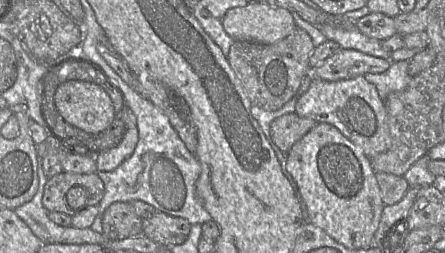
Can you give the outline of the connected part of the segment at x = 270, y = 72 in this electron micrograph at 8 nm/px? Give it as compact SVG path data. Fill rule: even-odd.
M296 27L287 37L273 44L235 40L227 61L251 104L265 111L277 111L295 96L303 77L311 70L309 57L314 48L309 34Z

